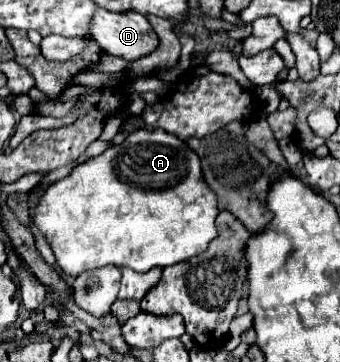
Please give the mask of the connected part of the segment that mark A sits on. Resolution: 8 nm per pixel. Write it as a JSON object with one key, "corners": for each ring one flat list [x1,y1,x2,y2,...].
{"corners":[[137,129,123,145,109,147,99,157,75,167,69,177,53,183,35,207,35,225,47,237,57,265,67,275,77,277,87,269,105,265,147,273,153,267,163,269,201,255,219,235,215,227,217,215,217,197,203,179,199,155,163,129]]}

